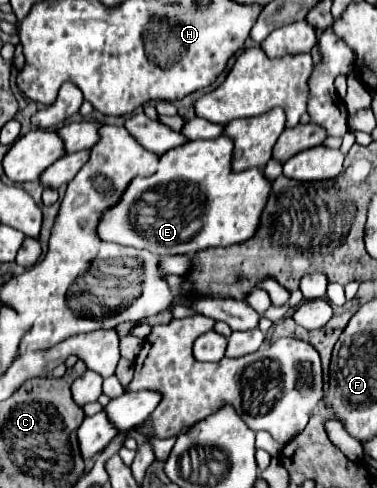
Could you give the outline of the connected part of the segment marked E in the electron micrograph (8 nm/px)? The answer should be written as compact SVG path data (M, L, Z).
M201 117L187 121L181 129L187 143L173 147L165 155L161 155L157 173L153 173L151 177L135 177L129 183L129 189L125 189L125 193L121 195L121 201L117 201L113 209L105 209L105 213L101 213L97 223L97 237L127 247L149 249L157 255L191 255L209 247L229 247L247 241L259 225L259 215L265 207L271 183L263 177L261 169L231 173L233 141L229 137L223 137L221 131L223 125L211 123Z

